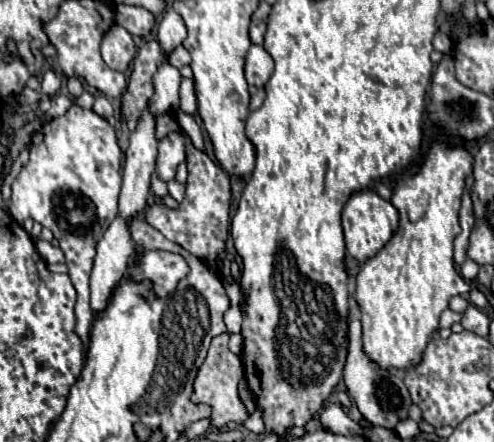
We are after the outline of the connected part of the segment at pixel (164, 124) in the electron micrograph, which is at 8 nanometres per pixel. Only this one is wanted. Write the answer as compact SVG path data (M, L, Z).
M165 114L157 118L157 138L161 140L163 136L167 136L171 130L177 130L177 122L173 114Z

